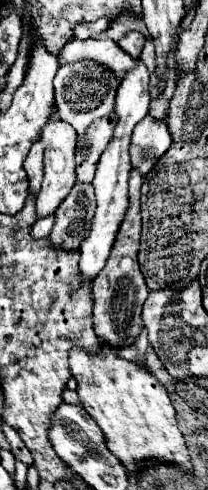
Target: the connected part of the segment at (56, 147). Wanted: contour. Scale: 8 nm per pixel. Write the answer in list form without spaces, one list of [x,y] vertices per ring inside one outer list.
[[[55,108],[51,110],[51,118],[43,130],[43,138],[41,142],[45,144],[45,178],[43,178],[43,186],[41,192],[35,200],[35,214],[37,218],[45,218],[55,214],[55,210],[59,208],[59,204],[67,198],[67,194],[71,192],[77,176],[75,176],[75,142],[77,142],[77,132],[67,126],[67,122],[59,122],[59,118],[55,118]]]

